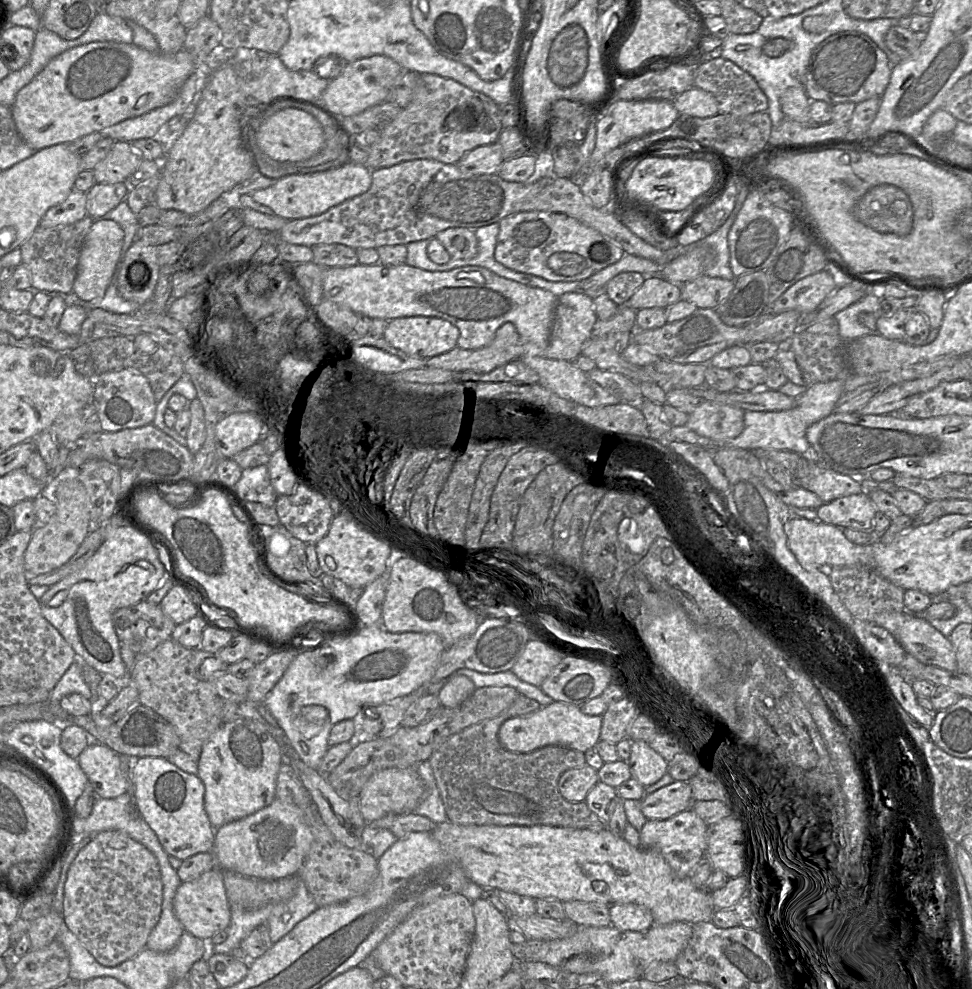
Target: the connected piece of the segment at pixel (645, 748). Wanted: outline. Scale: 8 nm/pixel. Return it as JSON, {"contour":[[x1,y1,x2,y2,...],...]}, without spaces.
{"contour":[[644,740,631,741,627,764,632,778,644,787,656,783,667,773,667,762]]}

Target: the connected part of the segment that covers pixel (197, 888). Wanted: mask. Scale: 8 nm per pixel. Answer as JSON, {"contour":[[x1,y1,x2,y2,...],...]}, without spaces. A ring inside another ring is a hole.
{"contour":[[220,868,203,873,198,879,182,882,173,900,173,910,184,931,208,943,219,931,225,930,231,921,231,910,226,897]]}

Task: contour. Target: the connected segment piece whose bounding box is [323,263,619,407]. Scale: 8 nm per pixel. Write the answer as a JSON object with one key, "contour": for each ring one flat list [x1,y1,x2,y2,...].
{"contour":[[357,263,347,267,324,268,323,299,371,319,390,321,413,316,445,319,459,329,457,346,464,349,489,345,503,324,512,323,522,338,522,355,519,359,537,373,538,384,565,400,588,407,619,403,619,397,591,380,573,362,545,357,558,300,549,290,505,279,479,266,431,272,407,264]]}

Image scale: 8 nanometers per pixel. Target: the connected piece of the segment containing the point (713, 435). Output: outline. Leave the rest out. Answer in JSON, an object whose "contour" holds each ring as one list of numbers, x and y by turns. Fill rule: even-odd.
{"contour":[[702,400,689,414,685,426,700,436,719,442,738,436,744,428,745,411,731,405]]}

